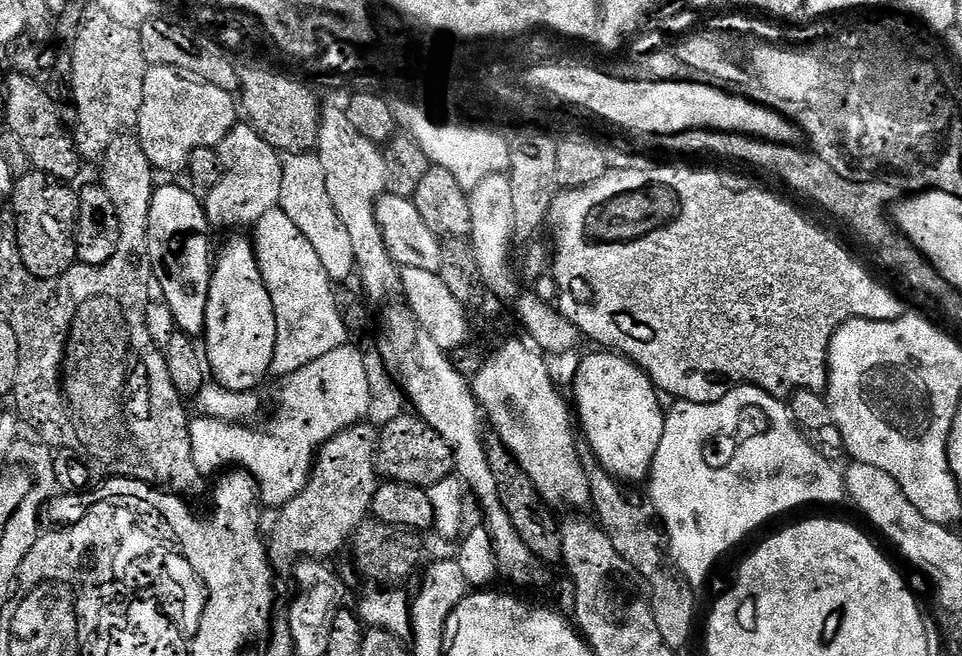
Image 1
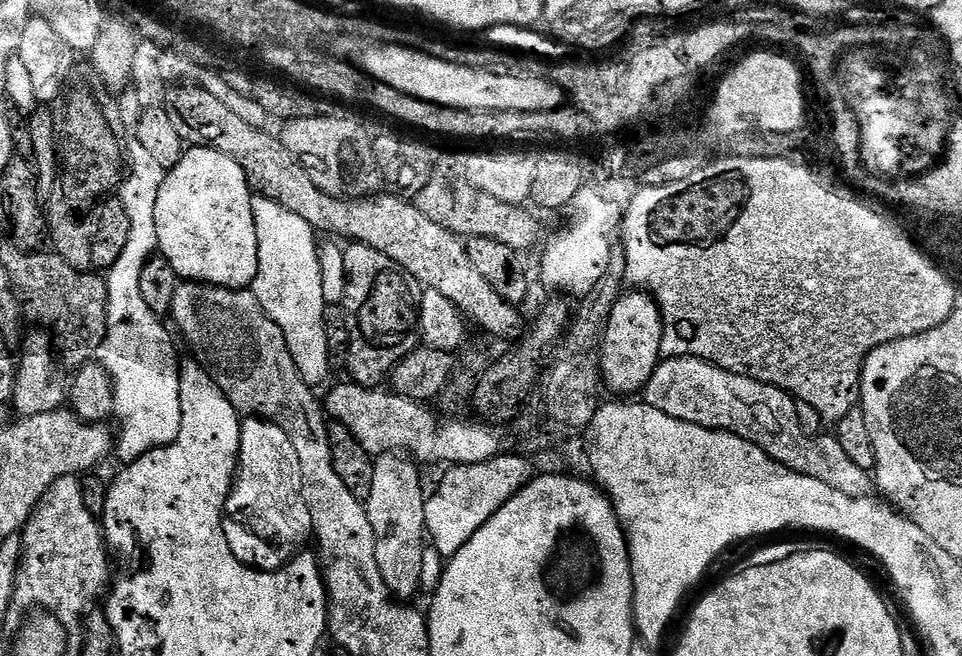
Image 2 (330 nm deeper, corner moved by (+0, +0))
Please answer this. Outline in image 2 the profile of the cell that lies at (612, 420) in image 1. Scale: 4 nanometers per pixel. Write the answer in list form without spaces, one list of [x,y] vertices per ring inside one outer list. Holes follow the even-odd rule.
[[[628,290],[610,310],[610,322],[604,327],[604,338],[600,345],[600,370],[602,380],[616,392],[639,393],[646,386],[650,374],[654,374],[656,365],[662,359],[660,347],[664,337],[664,323],[660,317],[660,305],[643,290]]]

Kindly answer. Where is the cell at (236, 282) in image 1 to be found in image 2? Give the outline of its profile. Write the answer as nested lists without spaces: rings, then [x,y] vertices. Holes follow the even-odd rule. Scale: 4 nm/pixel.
[[[189,147],[178,166],[167,169],[162,190],[158,190],[158,206],[154,206],[154,222],[158,226],[159,255],[168,259],[181,281],[233,290],[247,289],[255,282],[258,230],[254,226],[253,195],[242,166],[213,148]]]

